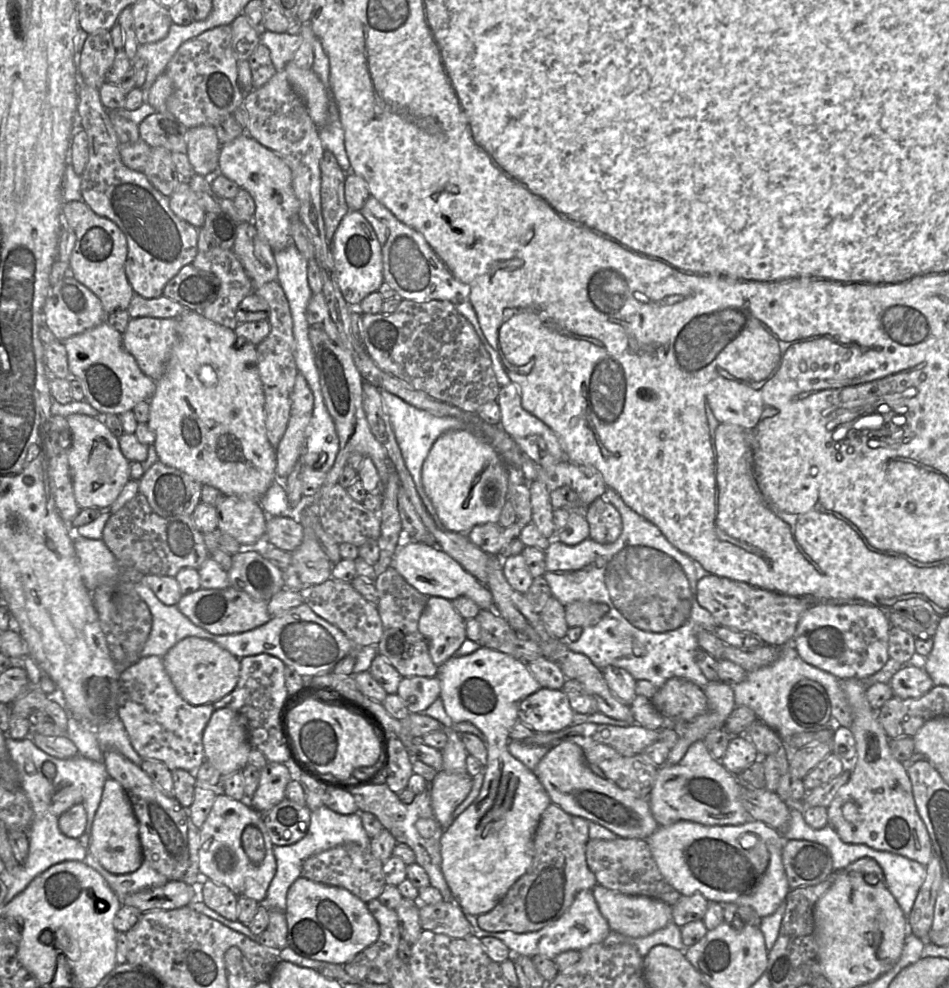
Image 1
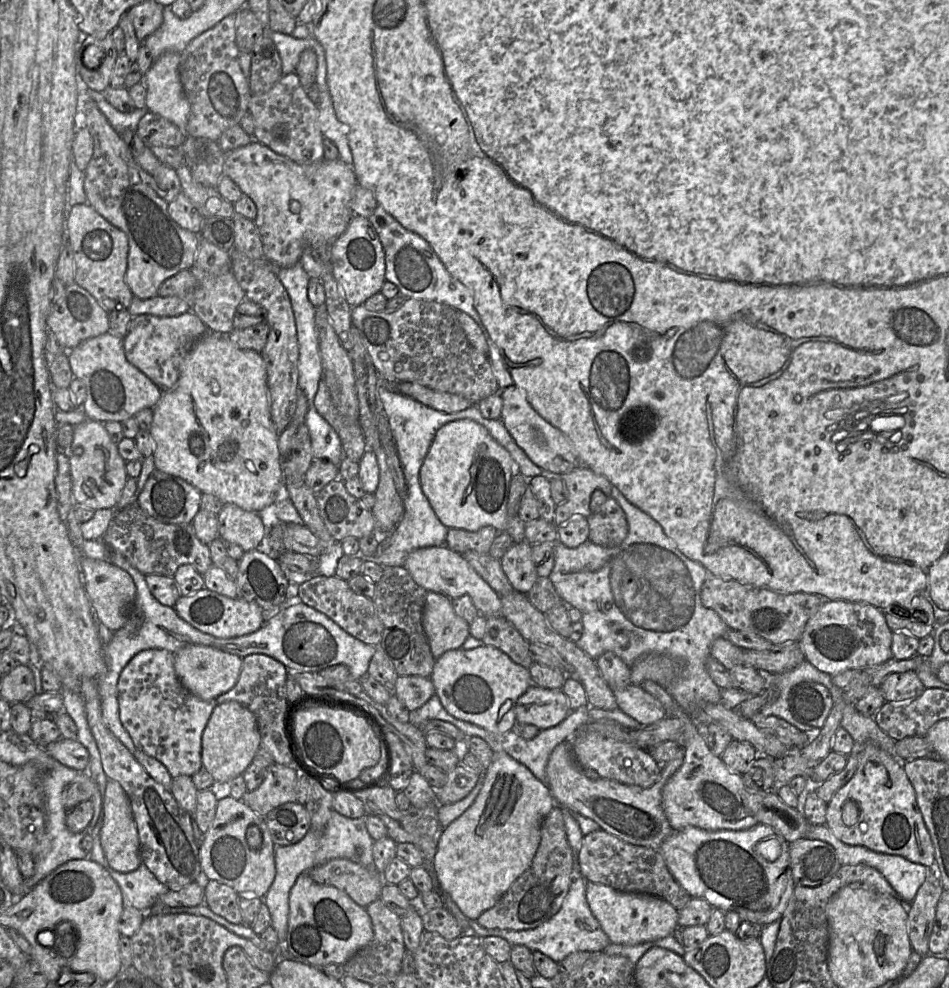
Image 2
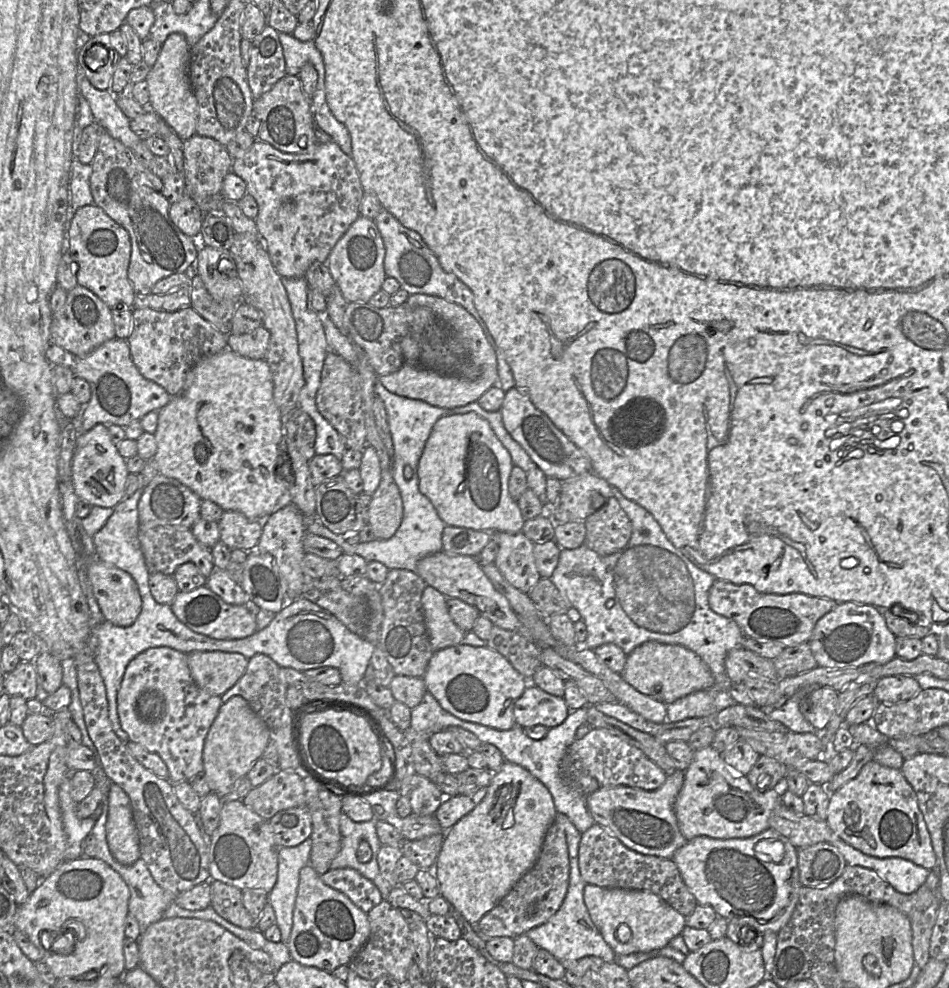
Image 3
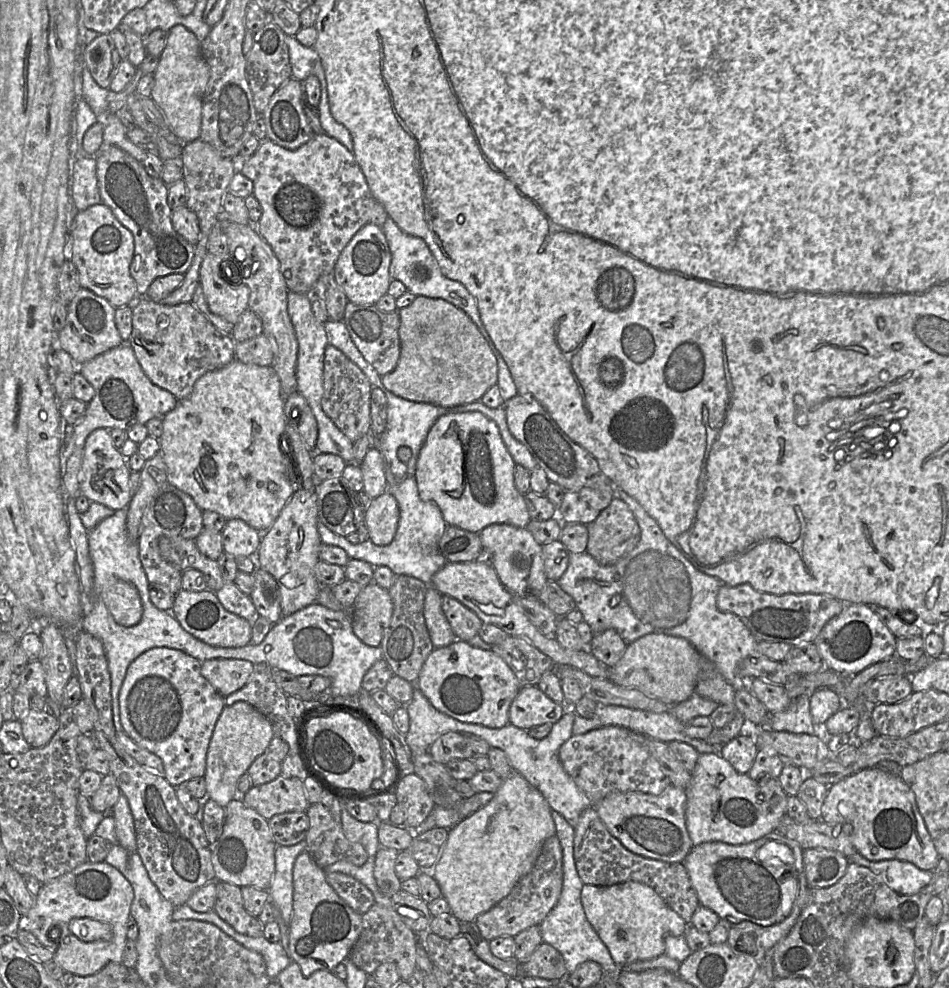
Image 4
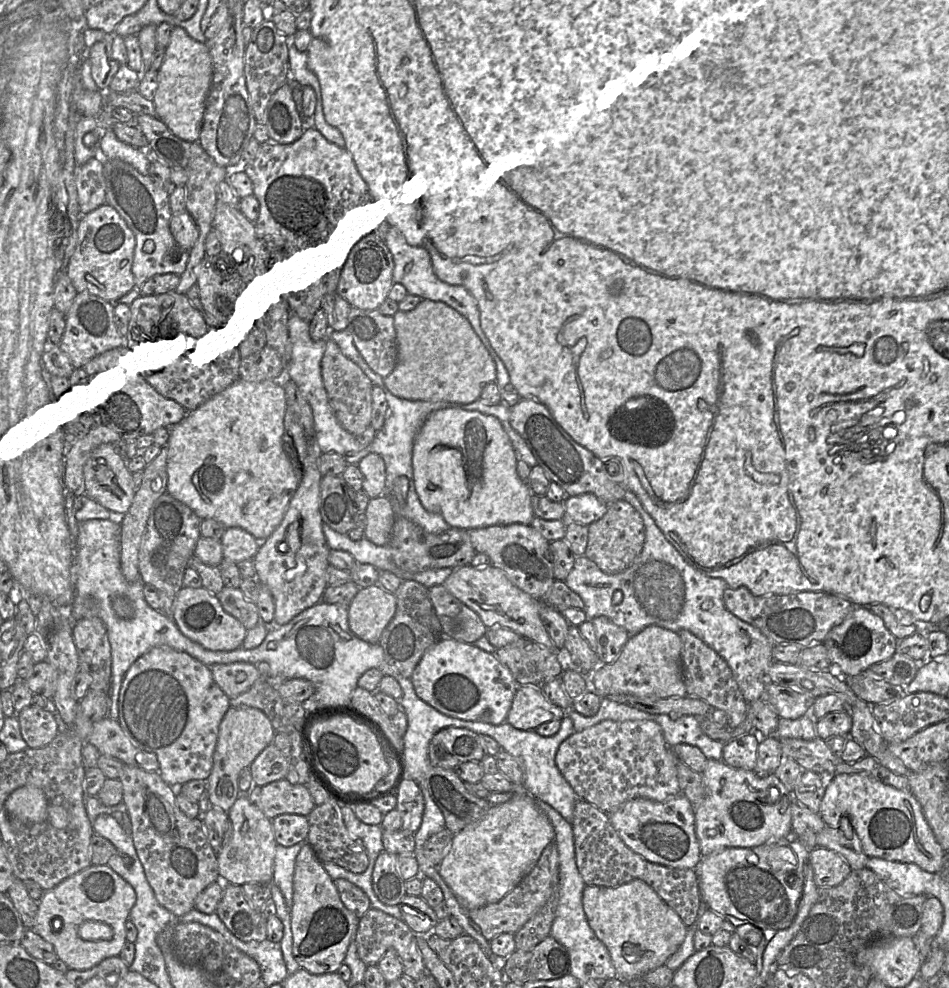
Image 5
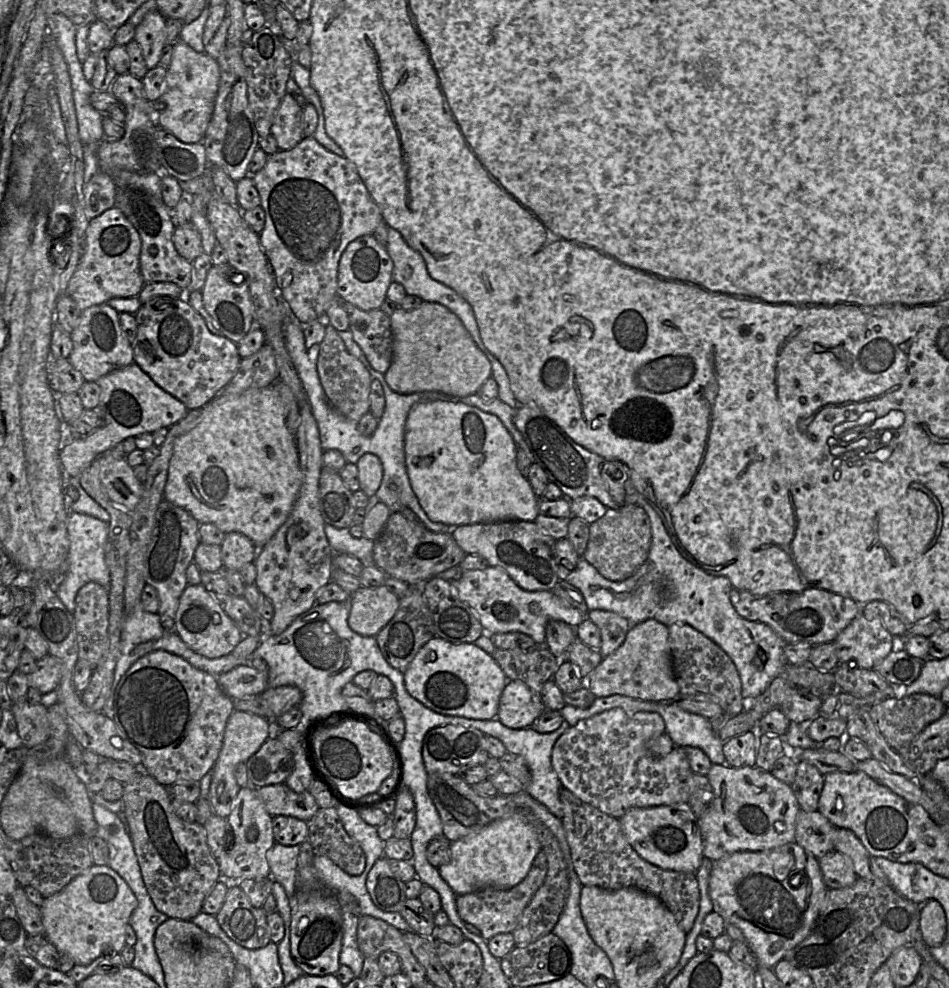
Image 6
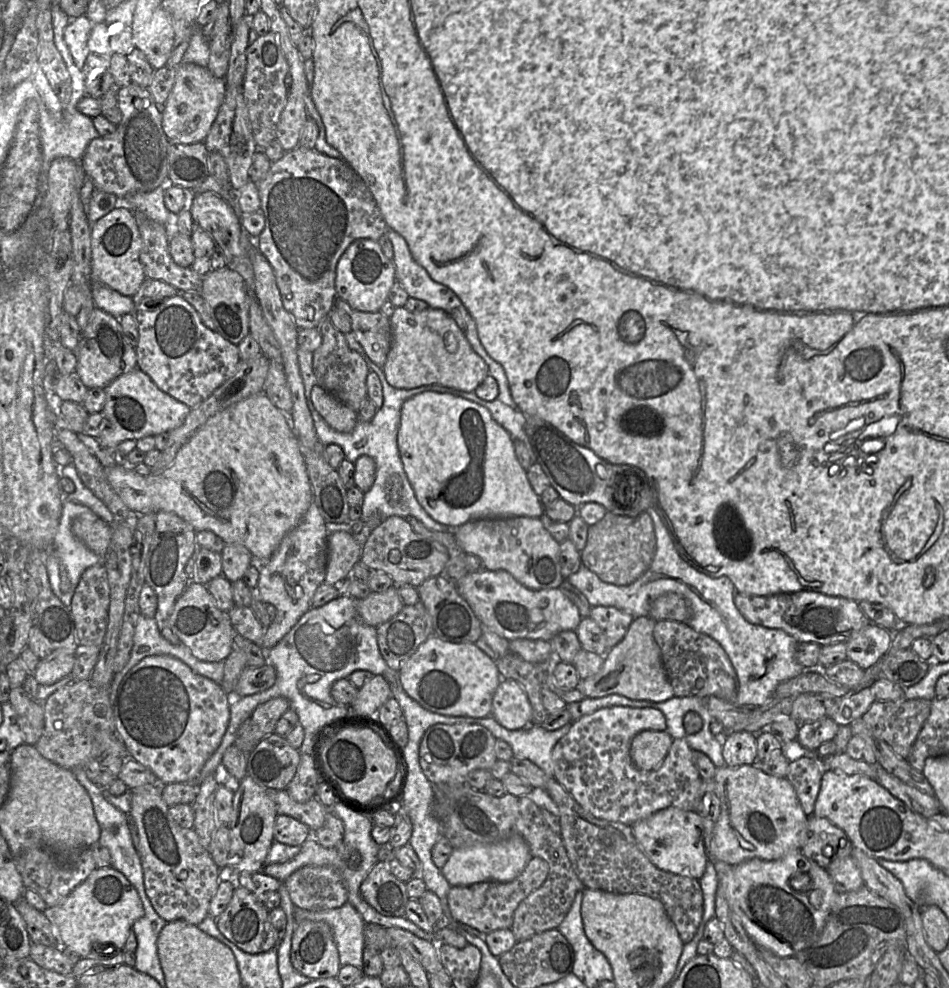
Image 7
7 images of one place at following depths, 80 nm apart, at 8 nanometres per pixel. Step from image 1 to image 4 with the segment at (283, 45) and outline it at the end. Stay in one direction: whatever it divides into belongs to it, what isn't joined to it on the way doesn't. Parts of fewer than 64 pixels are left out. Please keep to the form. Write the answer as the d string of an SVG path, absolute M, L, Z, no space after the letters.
M285 35L285 42L289 52L292 78L303 81L308 76L318 79L320 75L324 75L320 59L311 47L301 45L291 35Z

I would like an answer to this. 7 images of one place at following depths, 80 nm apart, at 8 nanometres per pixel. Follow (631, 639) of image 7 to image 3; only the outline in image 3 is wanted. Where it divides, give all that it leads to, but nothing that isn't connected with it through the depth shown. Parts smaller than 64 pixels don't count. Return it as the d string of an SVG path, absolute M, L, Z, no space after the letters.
M647 641L628 654L621 677L640 693L665 704L711 688L715 683L709 667L695 652L681 645L657 641Z

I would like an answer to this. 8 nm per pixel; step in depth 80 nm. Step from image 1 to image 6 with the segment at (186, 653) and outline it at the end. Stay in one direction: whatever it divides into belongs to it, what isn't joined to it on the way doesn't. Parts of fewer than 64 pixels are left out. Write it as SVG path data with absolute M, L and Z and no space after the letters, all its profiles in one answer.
M250 664L238 665L217 676L224 692L233 700L260 695L268 688L268 672L260 671Z

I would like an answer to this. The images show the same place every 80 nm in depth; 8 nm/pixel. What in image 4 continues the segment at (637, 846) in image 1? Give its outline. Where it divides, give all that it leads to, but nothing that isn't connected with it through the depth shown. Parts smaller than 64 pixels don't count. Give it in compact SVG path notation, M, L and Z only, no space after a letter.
M593 805L582 811L574 829L575 864L584 884L612 886L628 881L646 884L653 888L687 924L690 924L694 912L701 904L682 863L668 863L632 853L608 831Z

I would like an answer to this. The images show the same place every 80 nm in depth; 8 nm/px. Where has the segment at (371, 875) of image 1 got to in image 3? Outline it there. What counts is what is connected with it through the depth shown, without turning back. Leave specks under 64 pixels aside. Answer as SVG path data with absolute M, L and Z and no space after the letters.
M330 869L320 878L323 883L347 896L365 913L382 901L378 888L353 869Z

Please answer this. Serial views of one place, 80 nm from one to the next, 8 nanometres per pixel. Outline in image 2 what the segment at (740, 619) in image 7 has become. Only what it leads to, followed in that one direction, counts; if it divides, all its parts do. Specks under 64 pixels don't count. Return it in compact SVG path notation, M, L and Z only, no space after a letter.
M614 485L610 497L618 502L628 521L628 534L620 545L606 548L587 540L578 547L569 548L559 541L554 543L555 564L549 579L563 603L582 613L583 634L574 643L595 660L605 652L612 652L629 667L648 654L660 654L678 660L683 665L681 676L665 690L695 723L696 716L706 704L721 701L727 709L736 710L738 705L751 695L739 688L721 690L706 669L711 644L731 630L723 619L714 610L705 607L701 600L704 582L714 575L699 563L687 558L665 534L662 526L630 503Z

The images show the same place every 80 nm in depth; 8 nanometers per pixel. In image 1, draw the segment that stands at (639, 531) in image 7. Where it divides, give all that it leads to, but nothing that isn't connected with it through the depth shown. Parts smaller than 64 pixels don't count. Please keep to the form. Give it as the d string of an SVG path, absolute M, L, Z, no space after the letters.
M597 498L587 507L585 518L589 524L589 538L600 544L614 543L622 533L619 511L603 498Z

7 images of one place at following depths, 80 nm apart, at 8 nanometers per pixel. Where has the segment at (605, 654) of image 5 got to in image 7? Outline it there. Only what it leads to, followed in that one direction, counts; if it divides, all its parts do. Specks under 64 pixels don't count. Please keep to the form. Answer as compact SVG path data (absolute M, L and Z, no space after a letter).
M594 606L591 608L589 616L602 629L608 650L624 638L634 620L631 614L612 606Z

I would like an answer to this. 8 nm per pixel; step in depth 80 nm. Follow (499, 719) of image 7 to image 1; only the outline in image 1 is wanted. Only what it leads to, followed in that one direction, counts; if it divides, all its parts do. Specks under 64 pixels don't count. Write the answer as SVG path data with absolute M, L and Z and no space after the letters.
M541 687L520 703L518 720L535 733L549 733L571 726L574 715L569 698L562 689Z

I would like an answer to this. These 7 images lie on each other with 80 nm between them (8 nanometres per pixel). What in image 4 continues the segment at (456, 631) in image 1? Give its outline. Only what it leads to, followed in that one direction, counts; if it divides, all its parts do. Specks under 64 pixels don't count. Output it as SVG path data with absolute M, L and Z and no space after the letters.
M429 586L425 593L424 618L434 648L459 640L442 610L442 594L433 586Z

